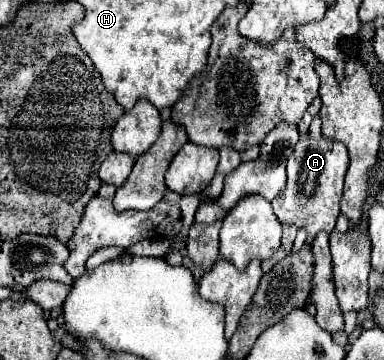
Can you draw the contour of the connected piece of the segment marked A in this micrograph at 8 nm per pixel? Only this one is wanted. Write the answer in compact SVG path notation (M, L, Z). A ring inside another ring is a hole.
M311 135L299 137L293 153L287 159L287 187L273 199L273 211L281 223L305 227L309 235L319 231L331 233L339 215L339 201L343 193L343 179L349 167L347 149L341 141L327 135L313 139Z

